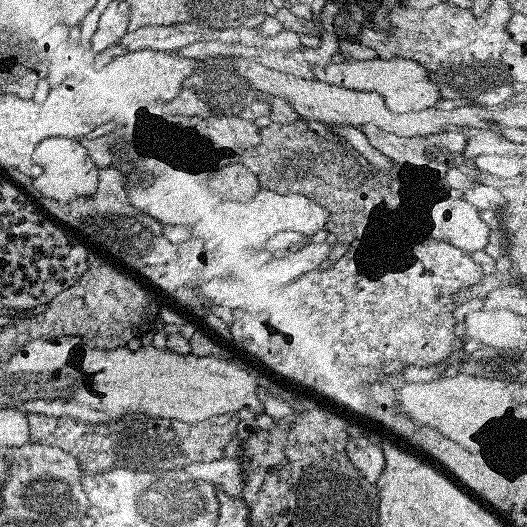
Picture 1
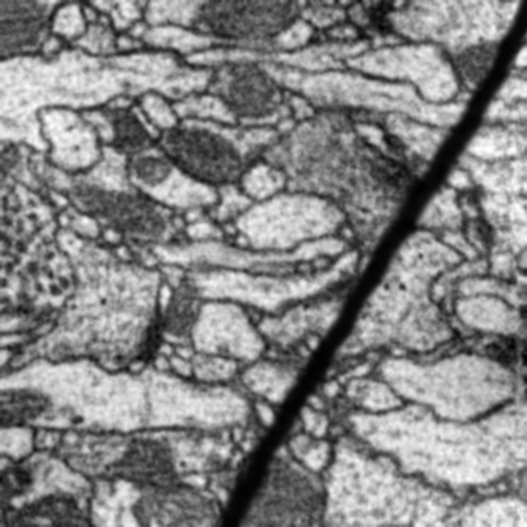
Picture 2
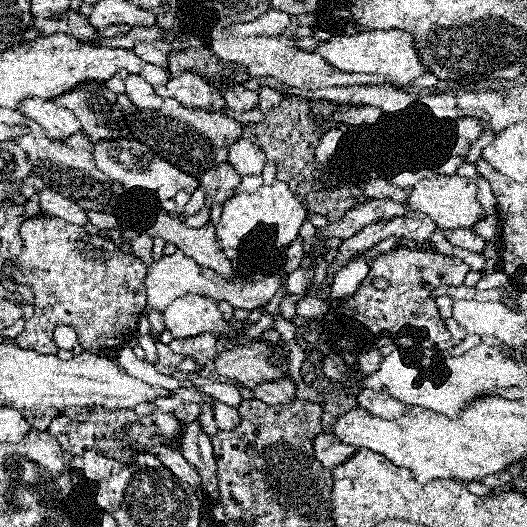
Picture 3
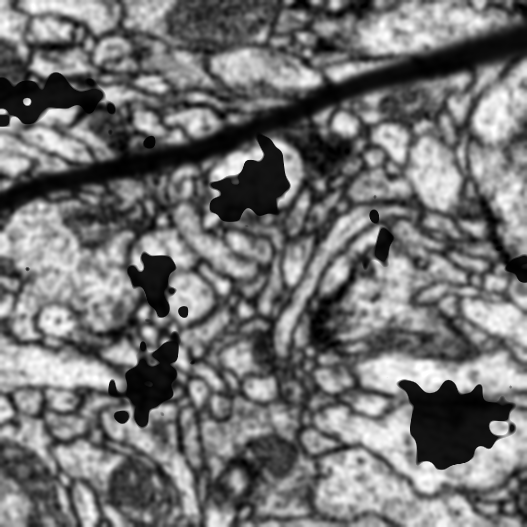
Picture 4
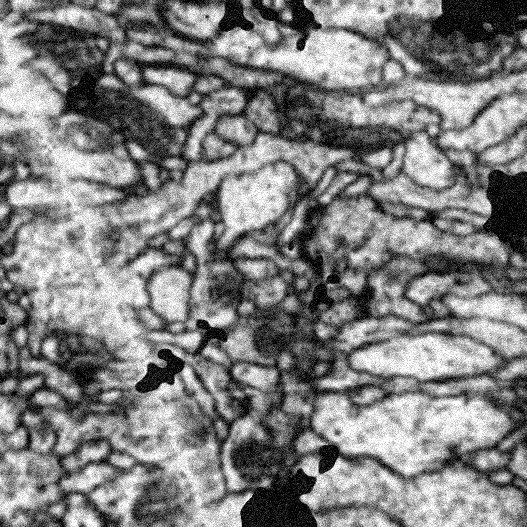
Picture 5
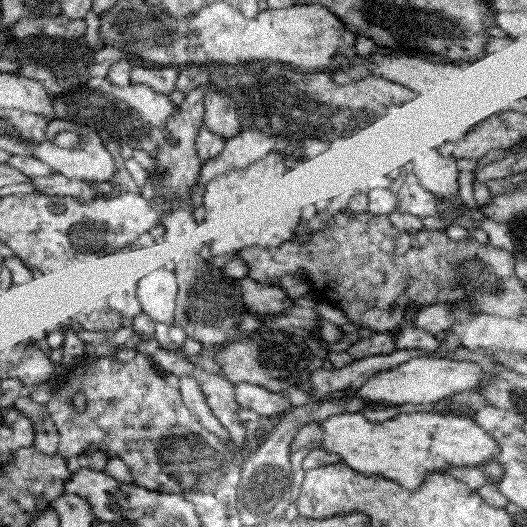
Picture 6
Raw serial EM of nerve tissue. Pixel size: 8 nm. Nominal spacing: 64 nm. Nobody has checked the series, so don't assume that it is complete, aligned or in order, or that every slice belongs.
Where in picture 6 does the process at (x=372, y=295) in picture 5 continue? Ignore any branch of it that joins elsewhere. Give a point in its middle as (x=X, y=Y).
(x=412, y=338)

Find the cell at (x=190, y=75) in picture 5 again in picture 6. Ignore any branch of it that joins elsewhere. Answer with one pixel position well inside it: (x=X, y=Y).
(x=165, y=80)

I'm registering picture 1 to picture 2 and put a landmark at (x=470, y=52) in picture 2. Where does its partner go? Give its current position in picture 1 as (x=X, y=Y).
(x=440, y=66)

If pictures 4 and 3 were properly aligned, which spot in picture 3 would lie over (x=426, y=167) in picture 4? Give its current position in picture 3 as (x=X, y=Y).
(x=432, y=188)

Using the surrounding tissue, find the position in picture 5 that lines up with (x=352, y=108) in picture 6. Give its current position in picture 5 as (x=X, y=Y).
(x=368, y=125)

